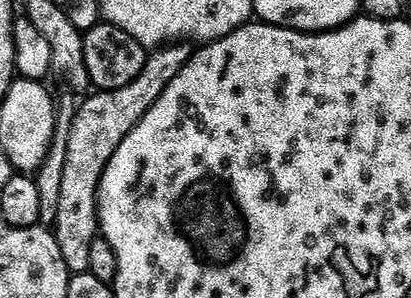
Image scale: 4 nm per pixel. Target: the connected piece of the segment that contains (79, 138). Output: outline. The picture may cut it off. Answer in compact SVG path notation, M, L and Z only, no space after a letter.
M167 44L155 49L142 66L140 76L132 84L115 90L94 92L85 99L86 103L78 110L78 115L70 122L70 134L65 135L68 156L64 160L64 181L60 183L60 208L52 229L60 244L60 256L68 264L71 274L84 274L89 271L88 252L92 240L99 237L98 225L98 185L107 163L124 144L126 137L140 124L140 120L156 104L156 100L172 84L172 80L188 64L192 53L186 44Z

